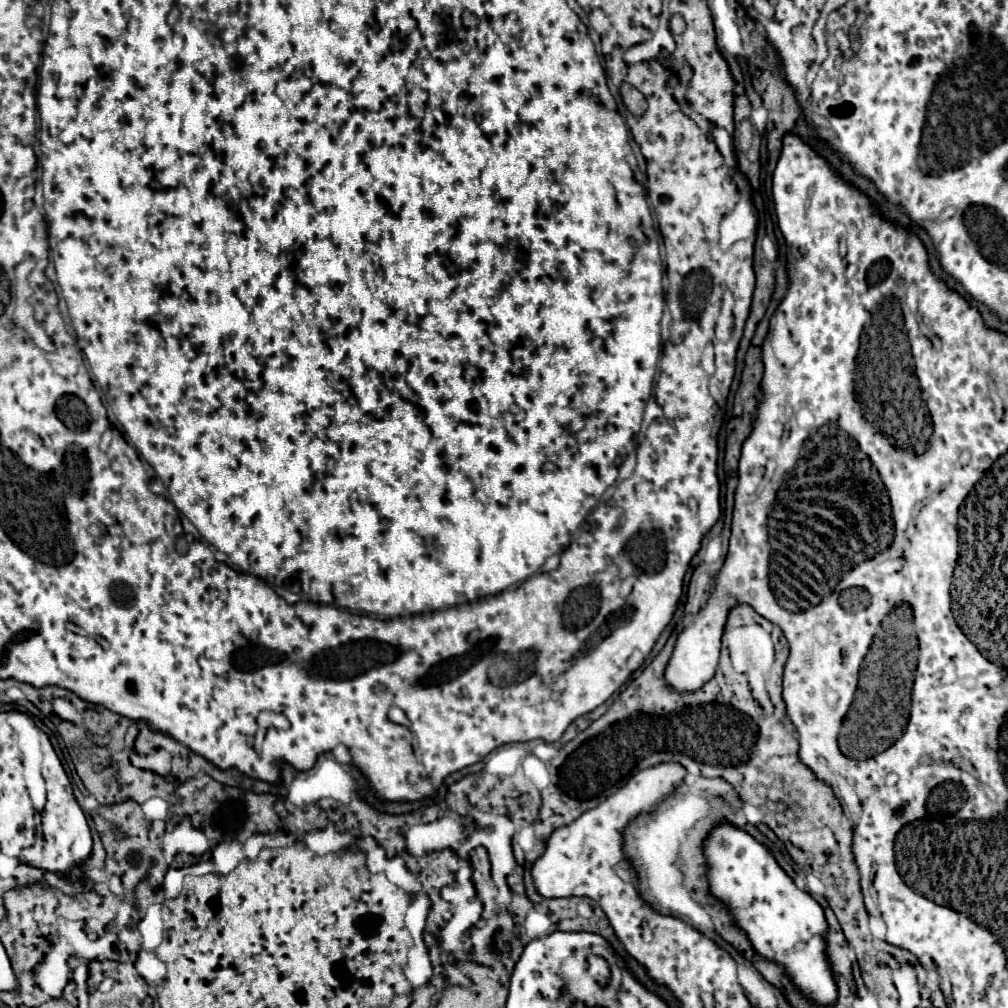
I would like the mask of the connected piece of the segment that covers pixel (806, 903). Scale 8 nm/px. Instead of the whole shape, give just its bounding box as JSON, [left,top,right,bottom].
[703,823,837,1005]

